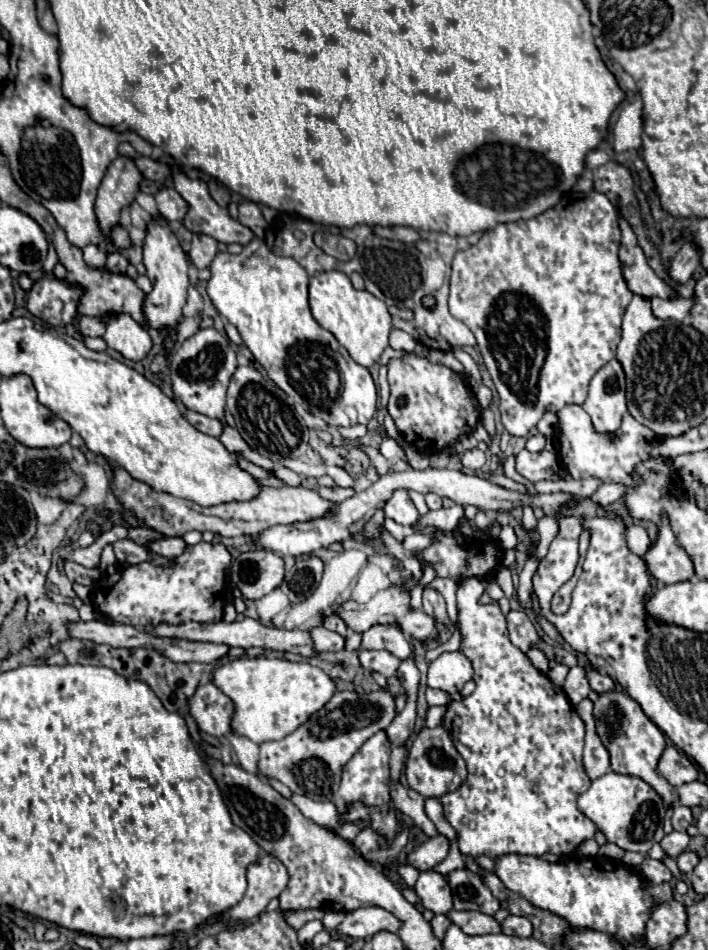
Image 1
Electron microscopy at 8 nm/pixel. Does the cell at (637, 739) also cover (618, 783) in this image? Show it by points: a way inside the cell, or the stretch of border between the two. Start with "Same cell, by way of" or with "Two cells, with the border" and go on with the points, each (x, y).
Two cells, with the border (611, 769), (614, 772), (618, 772), (618, 774), (629, 774), (630, 776), (642, 778), (644, 782), (652, 786), (667, 806)

